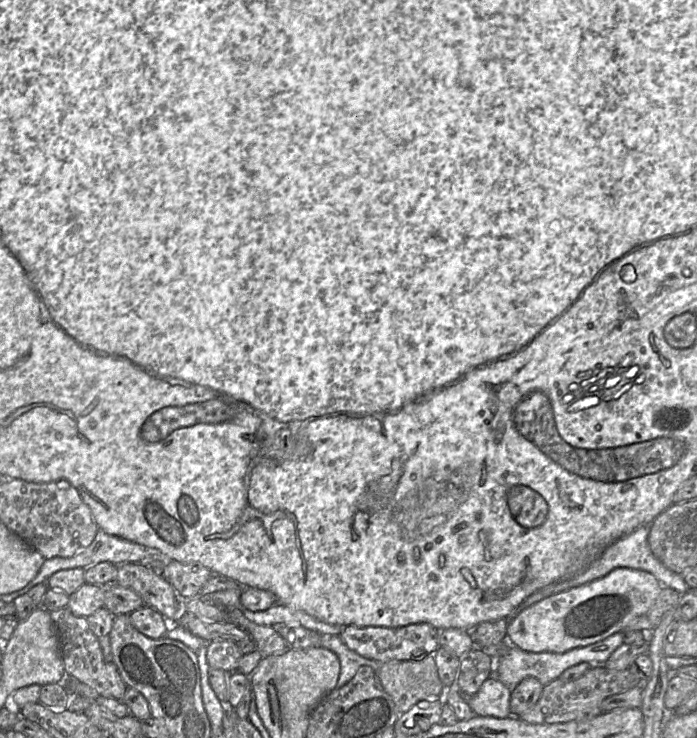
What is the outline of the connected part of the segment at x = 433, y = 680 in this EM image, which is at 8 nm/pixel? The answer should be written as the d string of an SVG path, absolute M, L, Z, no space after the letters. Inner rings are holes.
M428 655L420 661L391 660L381 663L380 681L384 691L391 696L400 714L407 712L412 706L430 700L443 698L446 692L442 684L433 655Z

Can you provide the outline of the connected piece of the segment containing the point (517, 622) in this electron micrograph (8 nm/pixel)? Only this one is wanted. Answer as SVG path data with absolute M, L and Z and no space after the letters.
M618 567L602 578L547 597L521 611L507 627L511 645L533 653L564 653L599 642L646 614L663 586L650 572Z

